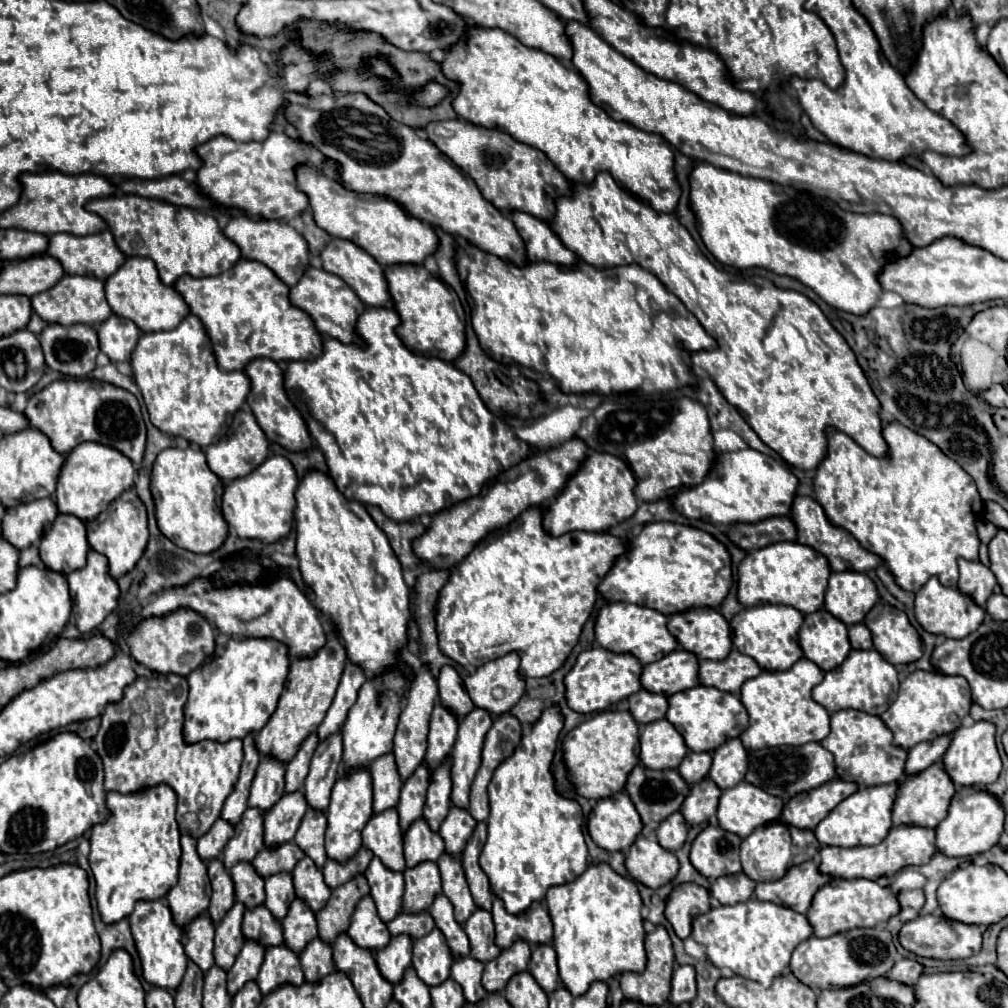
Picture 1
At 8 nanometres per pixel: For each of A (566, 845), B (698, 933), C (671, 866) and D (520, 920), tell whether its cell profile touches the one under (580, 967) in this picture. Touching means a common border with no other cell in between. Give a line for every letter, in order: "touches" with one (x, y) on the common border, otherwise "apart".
A: touches (567, 881)
B: apart
C: touches (633, 878)
D: touches (550, 919)

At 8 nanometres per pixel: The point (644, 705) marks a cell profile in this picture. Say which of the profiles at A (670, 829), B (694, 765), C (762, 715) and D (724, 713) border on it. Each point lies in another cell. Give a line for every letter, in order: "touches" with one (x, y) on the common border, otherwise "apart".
A: apart
B: apart
C: apart
D: touches (668, 707)

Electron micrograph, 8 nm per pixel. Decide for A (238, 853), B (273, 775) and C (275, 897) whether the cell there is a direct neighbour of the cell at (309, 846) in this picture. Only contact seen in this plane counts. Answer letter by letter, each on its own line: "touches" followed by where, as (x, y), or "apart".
A: apart
B: apart
C: apart

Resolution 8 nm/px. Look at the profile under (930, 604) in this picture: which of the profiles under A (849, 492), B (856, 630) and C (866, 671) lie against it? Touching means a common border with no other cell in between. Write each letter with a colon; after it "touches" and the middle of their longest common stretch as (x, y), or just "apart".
A: touches (939, 580)
B: apart
C: apart

